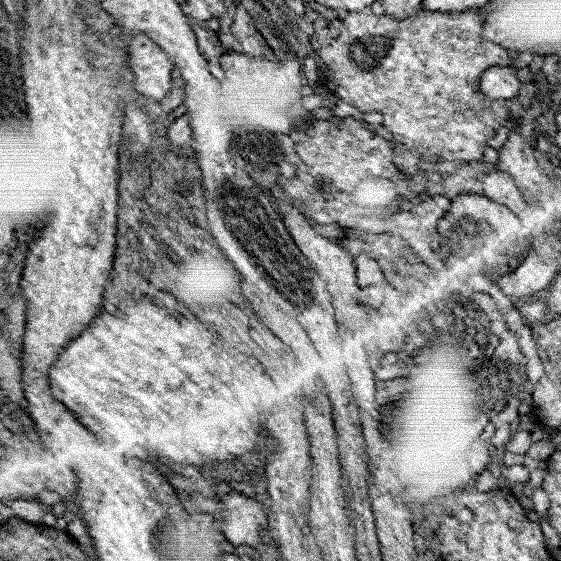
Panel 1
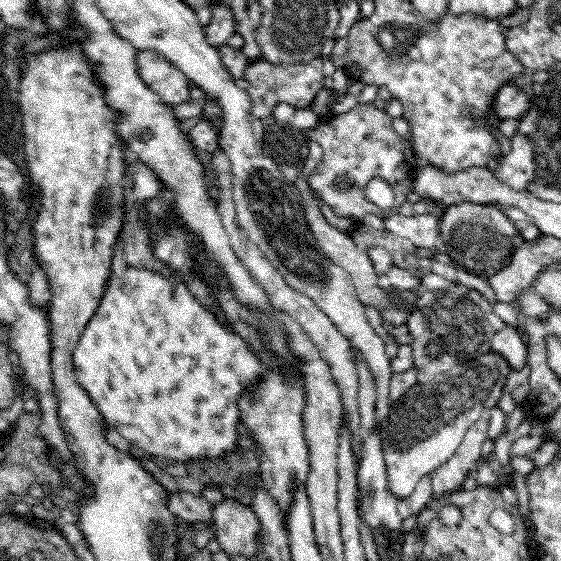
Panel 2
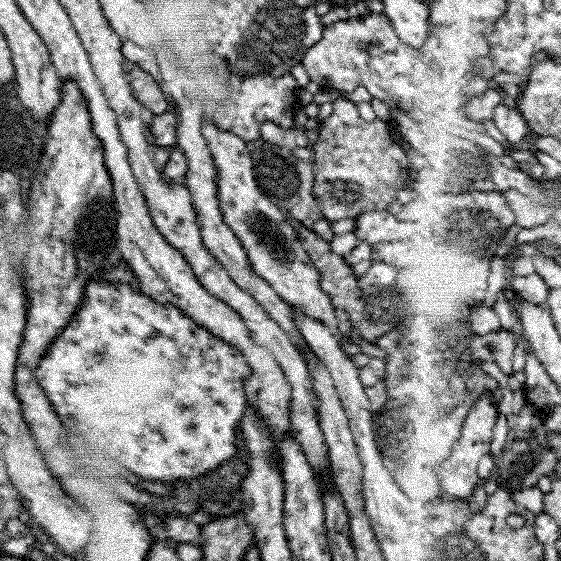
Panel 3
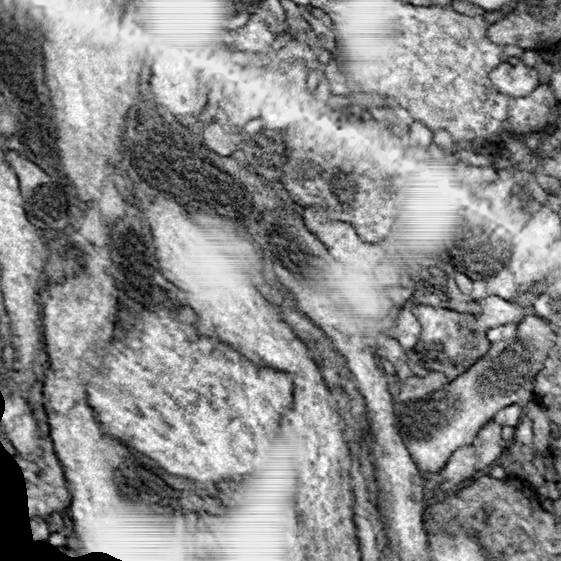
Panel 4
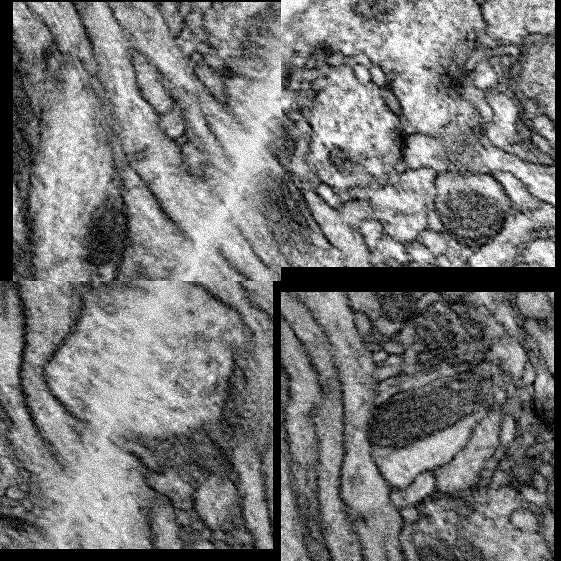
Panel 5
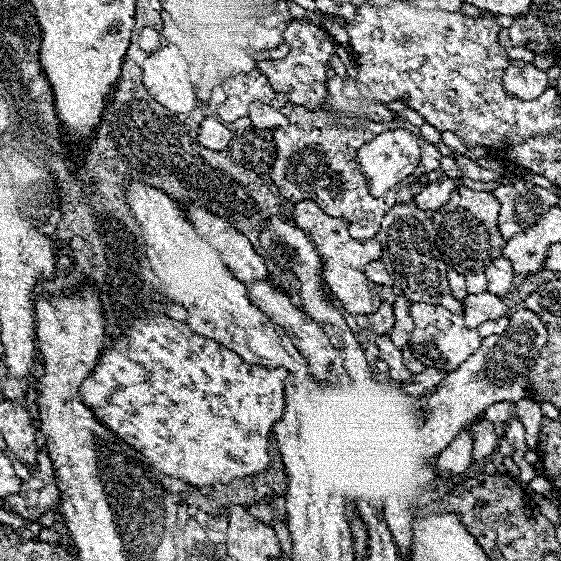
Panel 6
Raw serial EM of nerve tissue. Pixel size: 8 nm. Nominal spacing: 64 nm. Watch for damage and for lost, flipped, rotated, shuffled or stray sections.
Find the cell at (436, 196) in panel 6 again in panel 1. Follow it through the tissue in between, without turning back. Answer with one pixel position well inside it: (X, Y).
(416, 225)

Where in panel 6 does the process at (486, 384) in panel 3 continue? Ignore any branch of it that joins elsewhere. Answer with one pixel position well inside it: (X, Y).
(499, 372)

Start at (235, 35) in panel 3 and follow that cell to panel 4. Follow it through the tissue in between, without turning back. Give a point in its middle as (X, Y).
(268, 22)

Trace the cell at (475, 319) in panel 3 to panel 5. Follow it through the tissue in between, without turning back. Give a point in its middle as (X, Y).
(493, 330)

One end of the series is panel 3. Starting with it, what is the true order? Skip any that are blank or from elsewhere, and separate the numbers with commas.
3, 5, 2, 1, 4, 6

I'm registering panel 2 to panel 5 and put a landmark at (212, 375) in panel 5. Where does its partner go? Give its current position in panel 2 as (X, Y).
(218, 397)

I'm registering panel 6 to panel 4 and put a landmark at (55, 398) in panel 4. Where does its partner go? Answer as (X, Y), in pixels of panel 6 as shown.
(47, 394)

